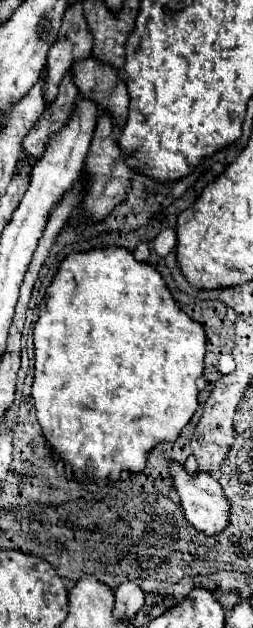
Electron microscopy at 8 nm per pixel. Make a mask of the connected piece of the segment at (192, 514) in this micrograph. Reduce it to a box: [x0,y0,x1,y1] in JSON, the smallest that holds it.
[171,464,229,536]

